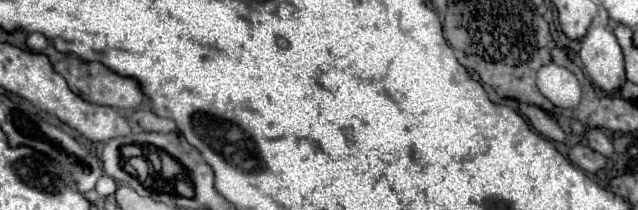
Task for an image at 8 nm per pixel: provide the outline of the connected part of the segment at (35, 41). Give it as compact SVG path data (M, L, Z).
M31 33L31 35L27 37L27 47L33 49L33 53L41 53L47 45L49 45L49 41L47 41L41 33Z

